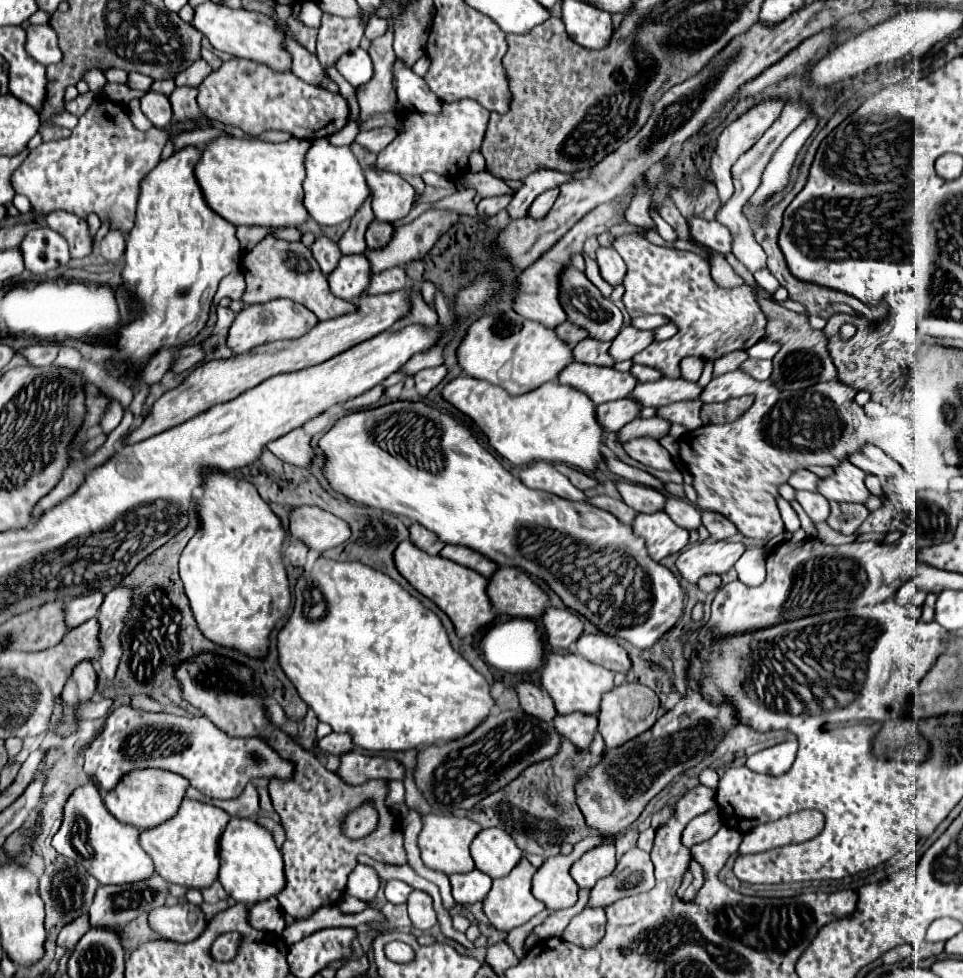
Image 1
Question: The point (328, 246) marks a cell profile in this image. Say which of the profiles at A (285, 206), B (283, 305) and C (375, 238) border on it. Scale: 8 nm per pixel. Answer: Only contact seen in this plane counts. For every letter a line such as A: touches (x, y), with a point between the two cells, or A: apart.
A: apart
B: apart
C: apart

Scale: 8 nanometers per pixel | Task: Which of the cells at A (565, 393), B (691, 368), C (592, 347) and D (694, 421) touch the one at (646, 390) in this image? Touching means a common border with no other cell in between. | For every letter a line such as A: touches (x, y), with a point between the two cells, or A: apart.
A: apart
B: touches (688, 379)
C: apart
D: touches (679, 401)

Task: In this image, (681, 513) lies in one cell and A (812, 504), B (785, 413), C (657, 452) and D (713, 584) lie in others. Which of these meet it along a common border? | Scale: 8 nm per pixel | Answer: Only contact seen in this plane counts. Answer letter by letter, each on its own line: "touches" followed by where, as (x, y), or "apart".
A: apart
B: touches (696, 508)
C: apart
D: apart

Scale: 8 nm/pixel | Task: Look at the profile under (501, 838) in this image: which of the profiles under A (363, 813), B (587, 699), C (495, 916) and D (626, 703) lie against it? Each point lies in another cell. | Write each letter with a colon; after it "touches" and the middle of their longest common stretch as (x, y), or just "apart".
A: apart
B: apart
C: touches (510, 871)
D: apart

